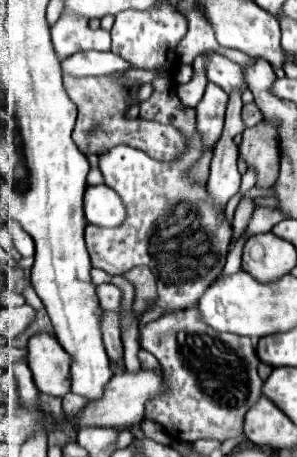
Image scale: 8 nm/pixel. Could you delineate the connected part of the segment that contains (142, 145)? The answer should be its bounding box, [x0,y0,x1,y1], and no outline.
[64,76,188,160]

